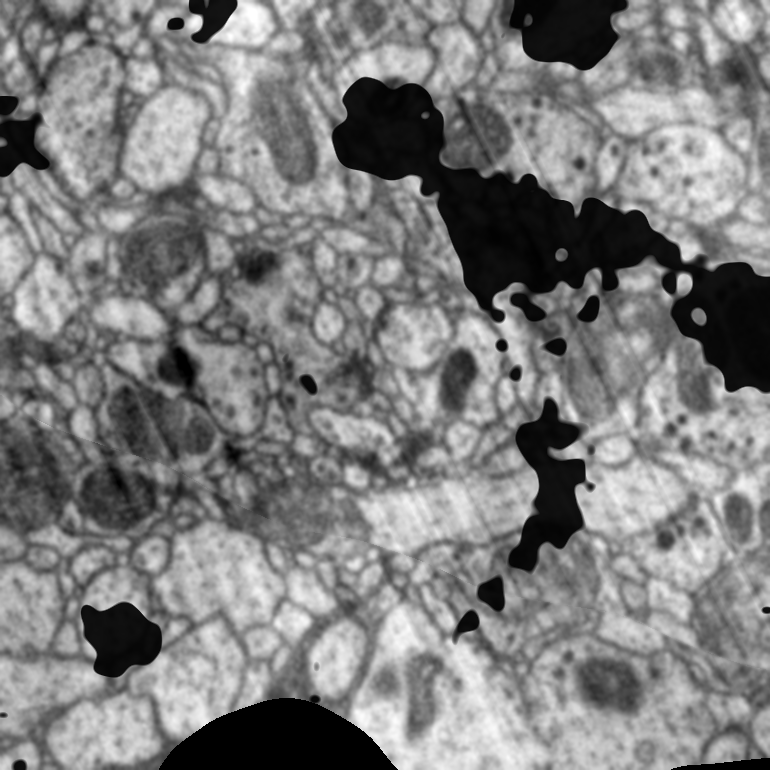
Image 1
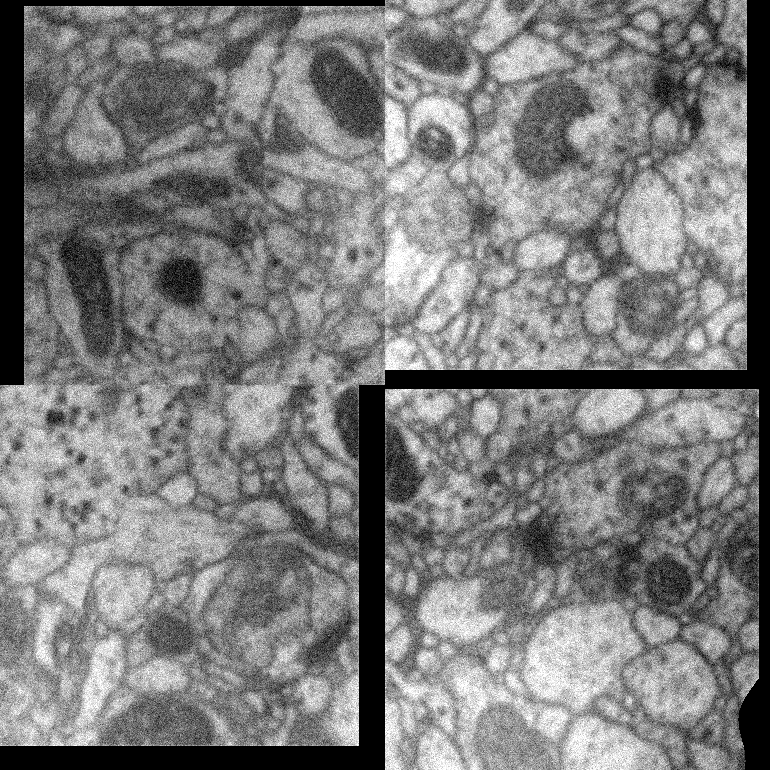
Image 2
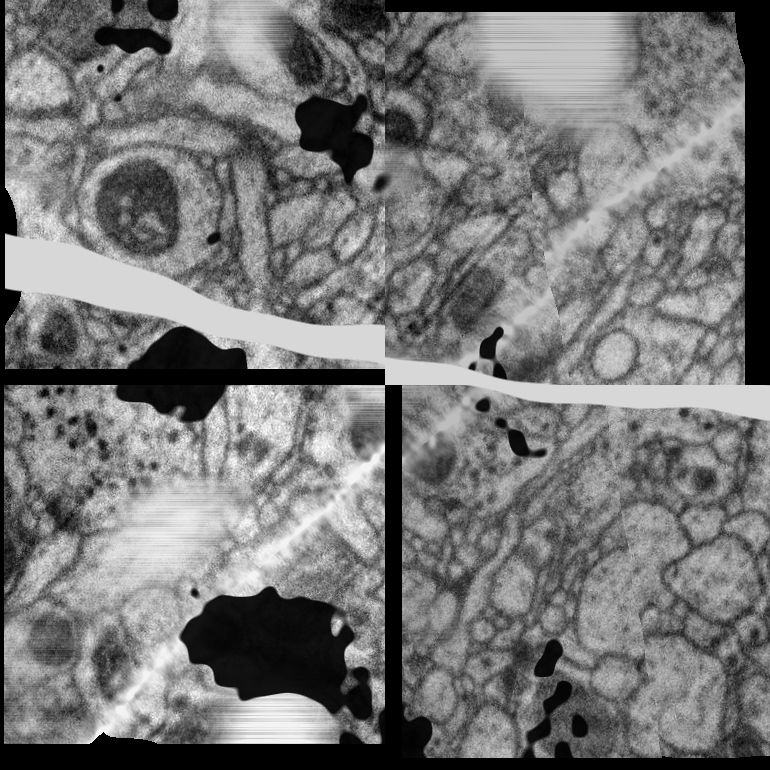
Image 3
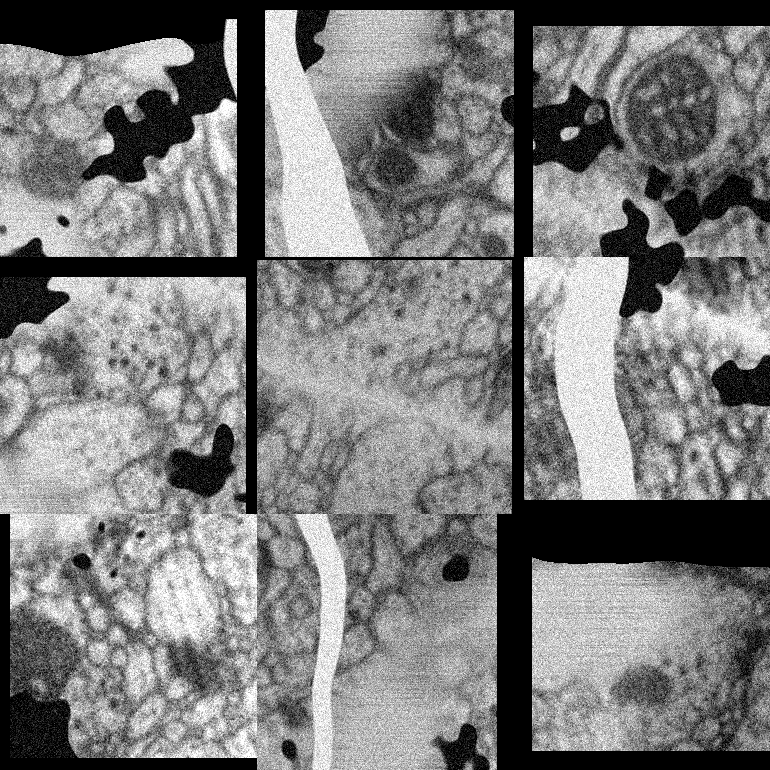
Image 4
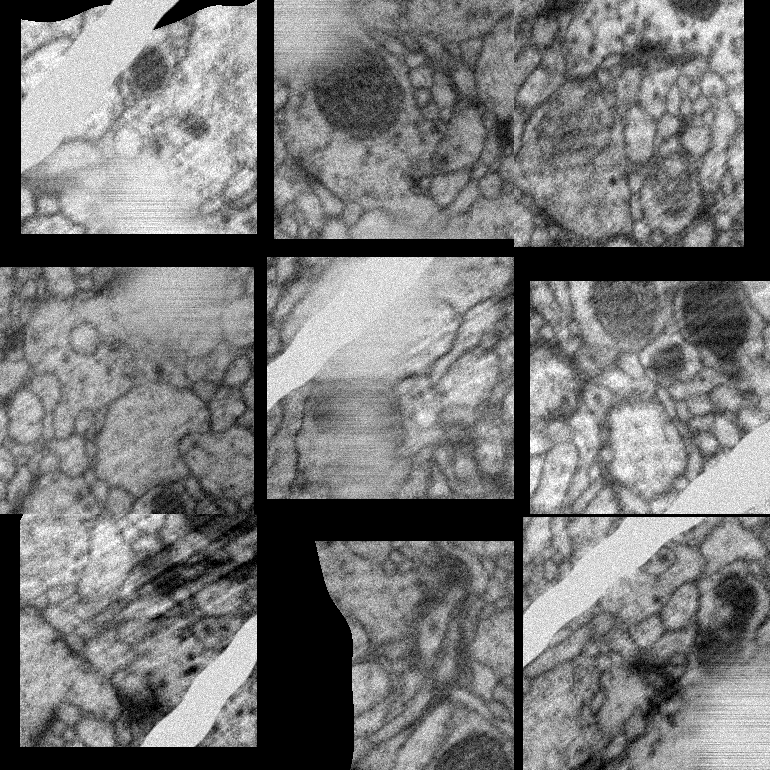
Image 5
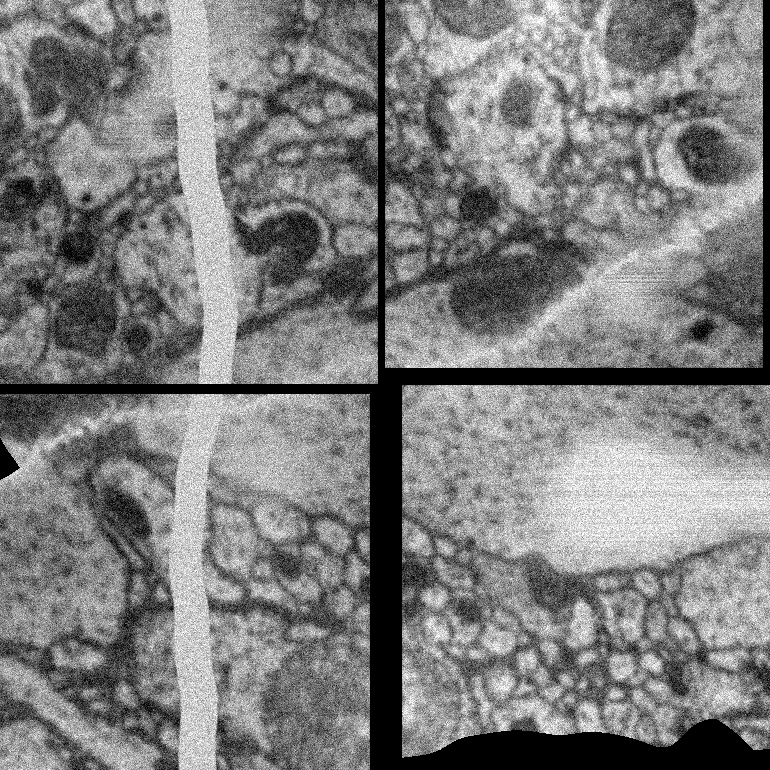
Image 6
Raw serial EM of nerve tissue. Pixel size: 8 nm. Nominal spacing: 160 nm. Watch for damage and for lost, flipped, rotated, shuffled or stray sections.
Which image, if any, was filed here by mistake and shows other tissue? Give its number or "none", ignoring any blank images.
6

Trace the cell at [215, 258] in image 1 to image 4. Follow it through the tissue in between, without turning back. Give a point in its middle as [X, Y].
[139, 680]

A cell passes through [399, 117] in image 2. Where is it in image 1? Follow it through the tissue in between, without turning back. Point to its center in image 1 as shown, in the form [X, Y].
[457, 53]

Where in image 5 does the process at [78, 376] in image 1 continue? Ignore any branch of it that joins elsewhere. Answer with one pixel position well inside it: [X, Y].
[242, 321]

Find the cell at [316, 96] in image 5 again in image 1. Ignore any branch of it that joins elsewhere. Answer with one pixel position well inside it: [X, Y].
[274, 306]

